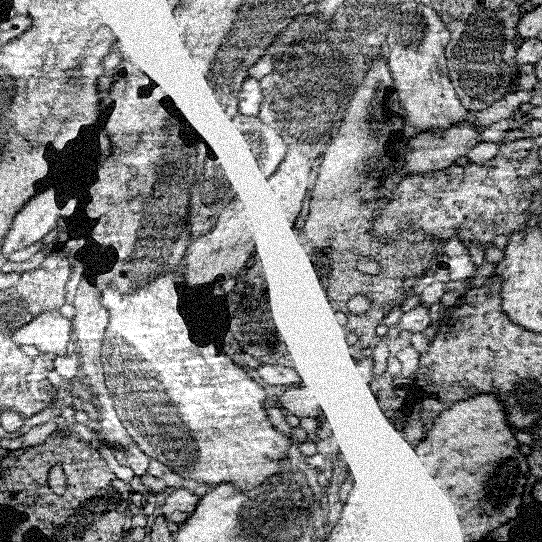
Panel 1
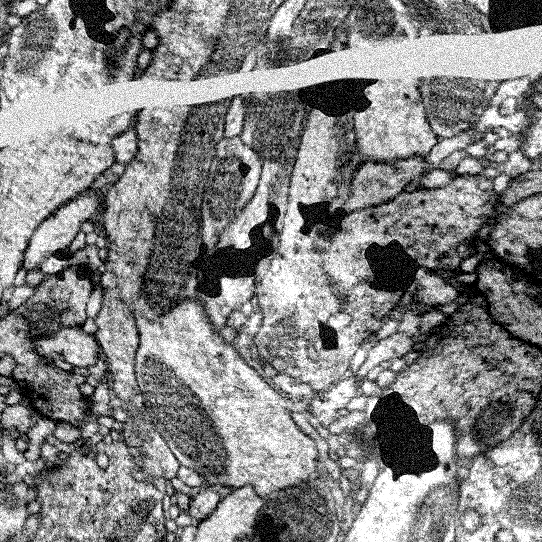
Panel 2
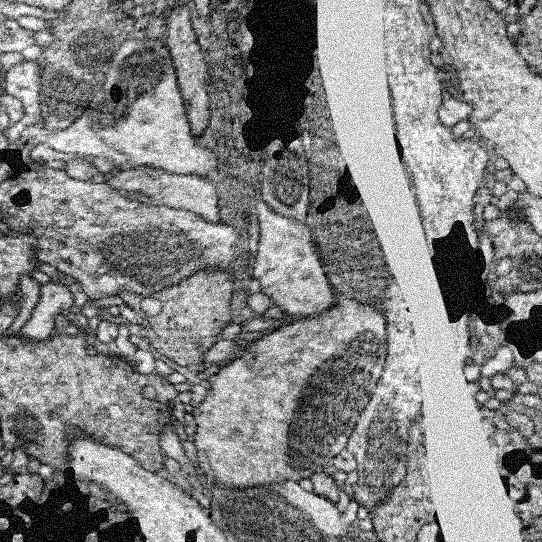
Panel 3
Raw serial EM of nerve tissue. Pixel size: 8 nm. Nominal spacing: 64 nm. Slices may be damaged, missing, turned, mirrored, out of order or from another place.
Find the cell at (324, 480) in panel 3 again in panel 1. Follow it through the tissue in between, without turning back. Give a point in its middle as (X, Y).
(178, 505)

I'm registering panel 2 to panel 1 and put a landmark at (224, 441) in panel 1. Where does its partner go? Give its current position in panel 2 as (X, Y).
(250, 445)

